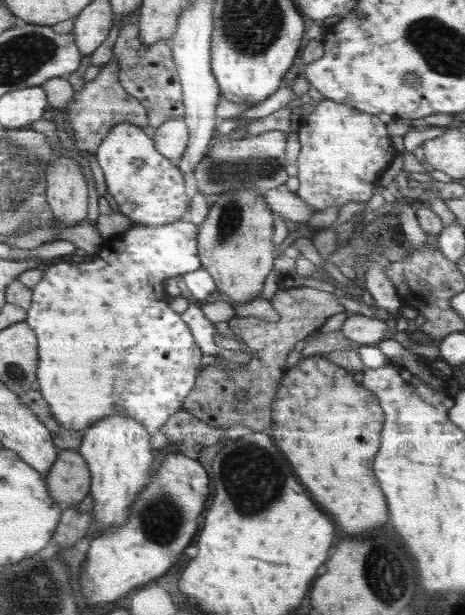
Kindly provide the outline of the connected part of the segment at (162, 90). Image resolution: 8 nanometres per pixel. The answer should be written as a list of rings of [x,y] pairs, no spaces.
[[[136,18],[122,24],[112,50],[112,57],[116,57],[120,64],[119,80],[123,87],[144,106],[148,117],[147,129],[151,131],[170,119],[184,116],[182,84],[168,40],[160,40],[146,48],[142,46],[138,35],[140,28]]]

